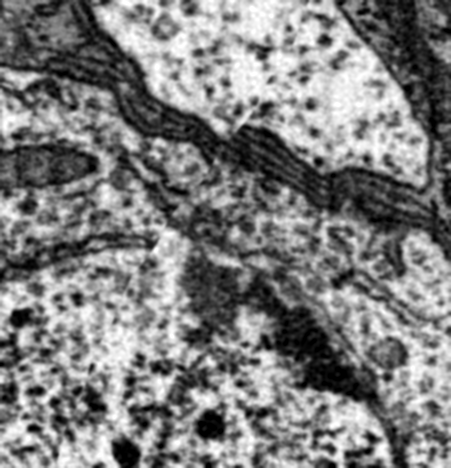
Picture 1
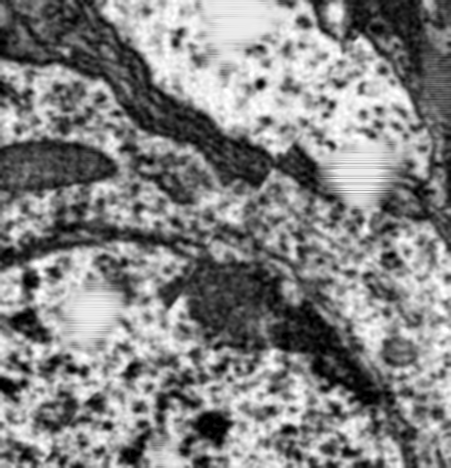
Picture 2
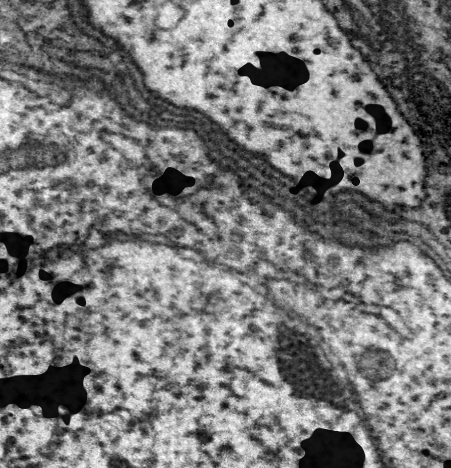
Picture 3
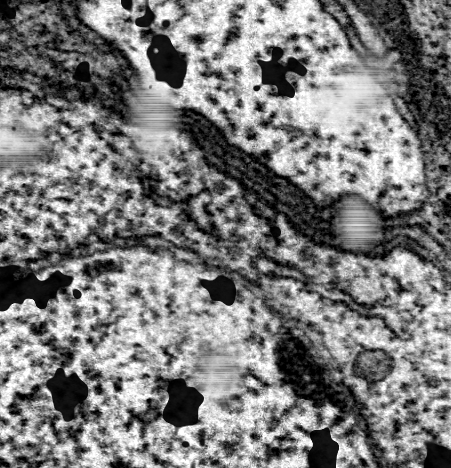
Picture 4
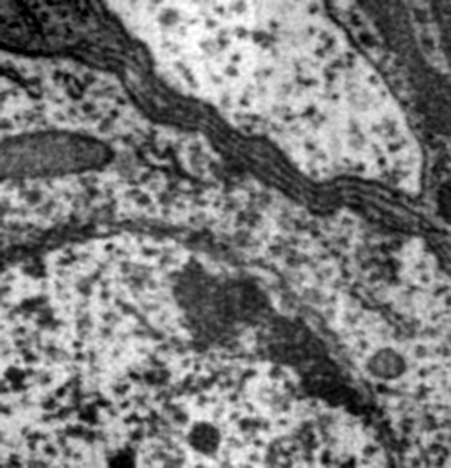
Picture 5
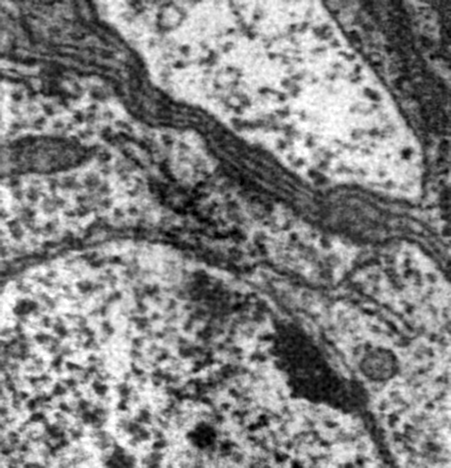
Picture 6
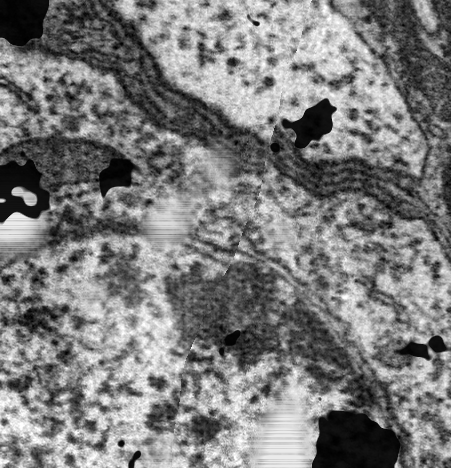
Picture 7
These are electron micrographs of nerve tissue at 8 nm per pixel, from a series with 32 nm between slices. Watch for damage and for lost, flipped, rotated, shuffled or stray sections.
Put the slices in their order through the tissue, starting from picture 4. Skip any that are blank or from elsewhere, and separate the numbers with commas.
4, 3, 6, 1, 5, 2, 7

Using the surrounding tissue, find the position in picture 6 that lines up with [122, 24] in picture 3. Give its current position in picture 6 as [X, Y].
[122, 24]

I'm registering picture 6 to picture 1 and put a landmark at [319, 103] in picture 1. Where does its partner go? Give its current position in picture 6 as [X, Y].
[313, 114]

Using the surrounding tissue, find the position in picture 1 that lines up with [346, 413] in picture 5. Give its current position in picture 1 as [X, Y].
[352, 402]

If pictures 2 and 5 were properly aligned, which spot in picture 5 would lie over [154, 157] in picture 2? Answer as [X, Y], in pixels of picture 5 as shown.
[163, 145]

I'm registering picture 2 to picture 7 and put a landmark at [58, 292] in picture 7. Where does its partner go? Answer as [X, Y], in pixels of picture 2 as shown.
[51, 295]

